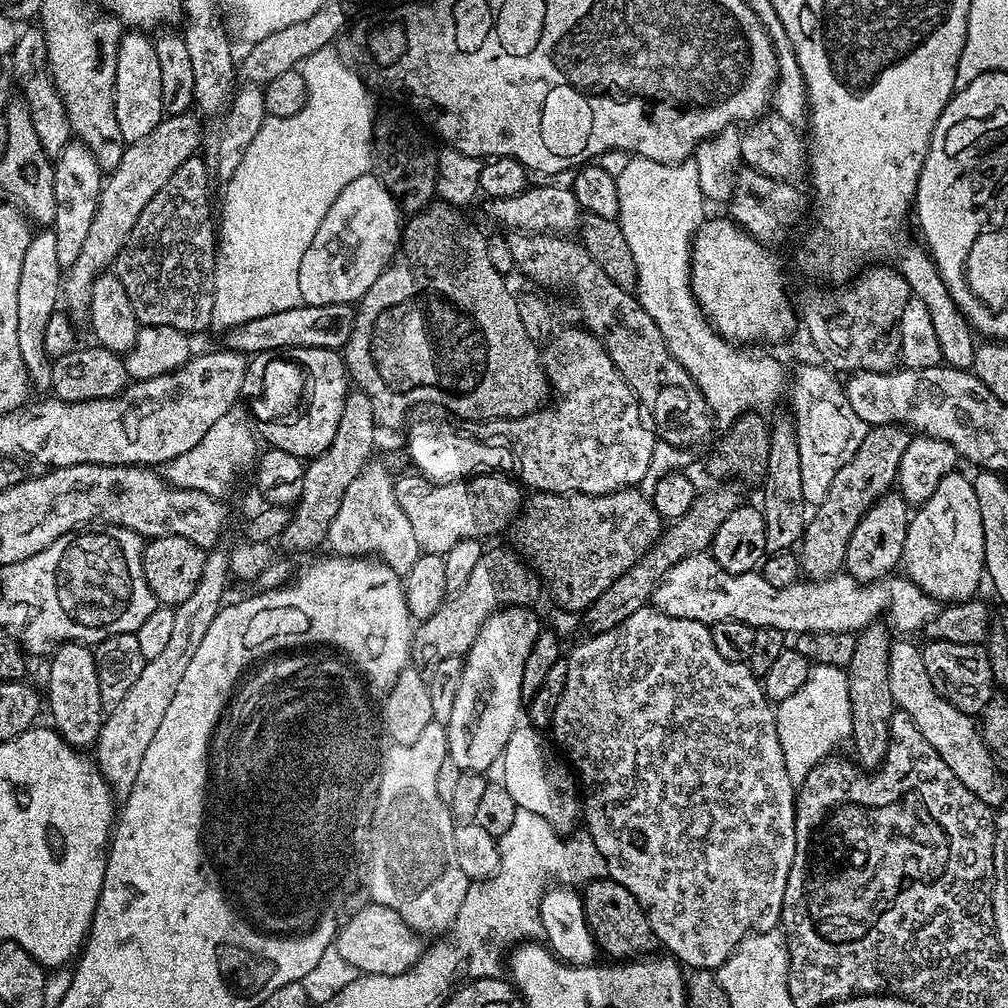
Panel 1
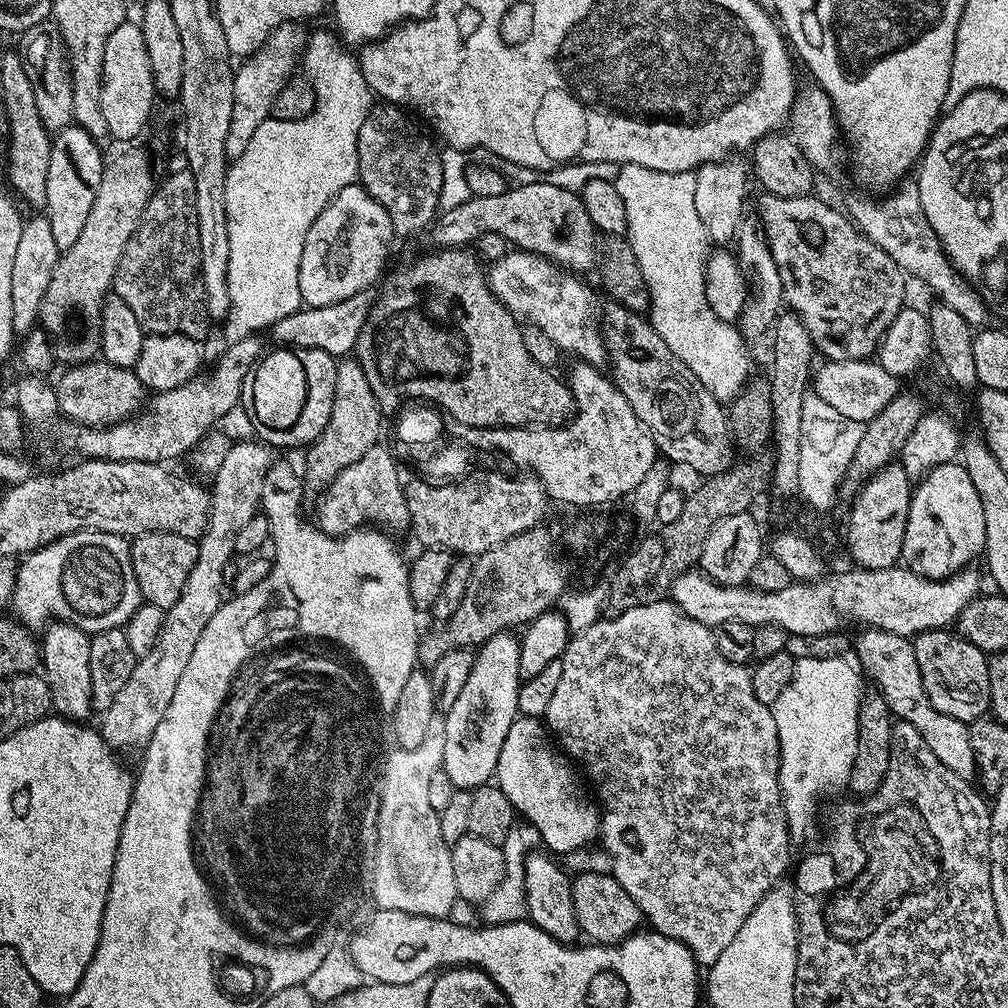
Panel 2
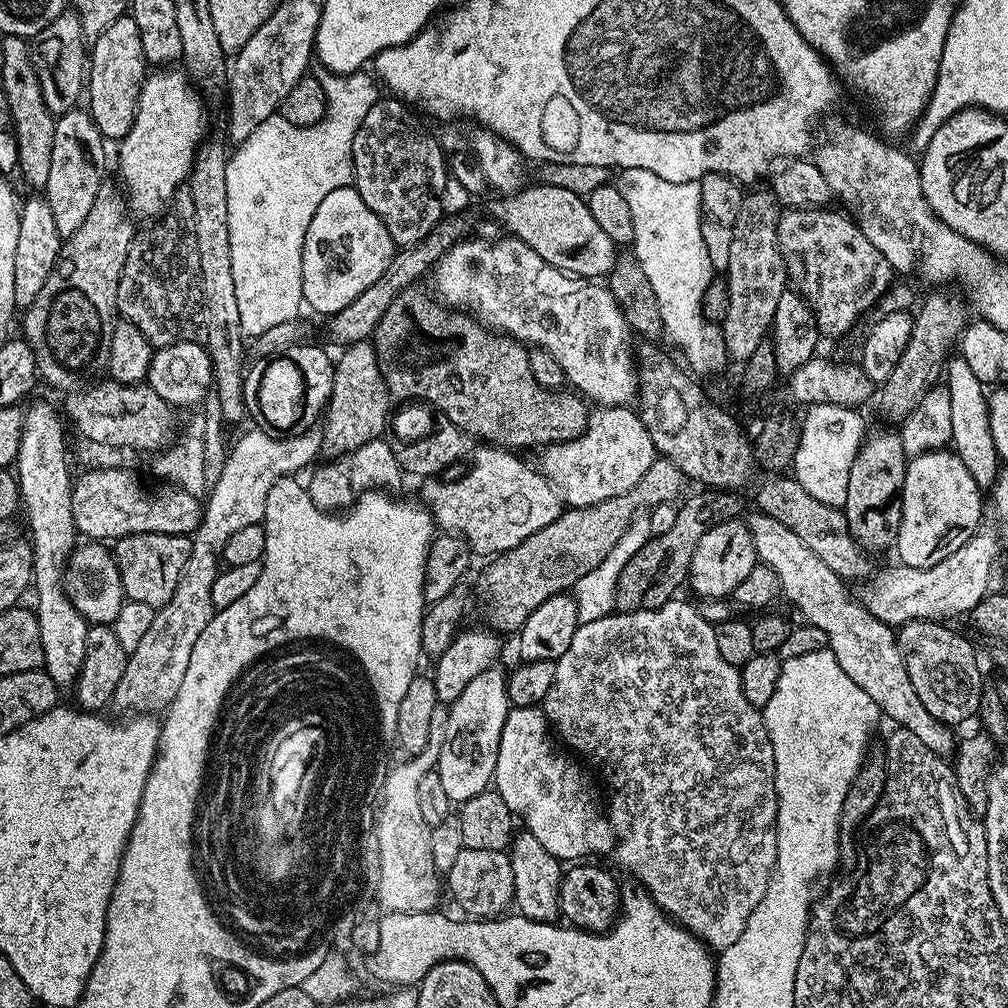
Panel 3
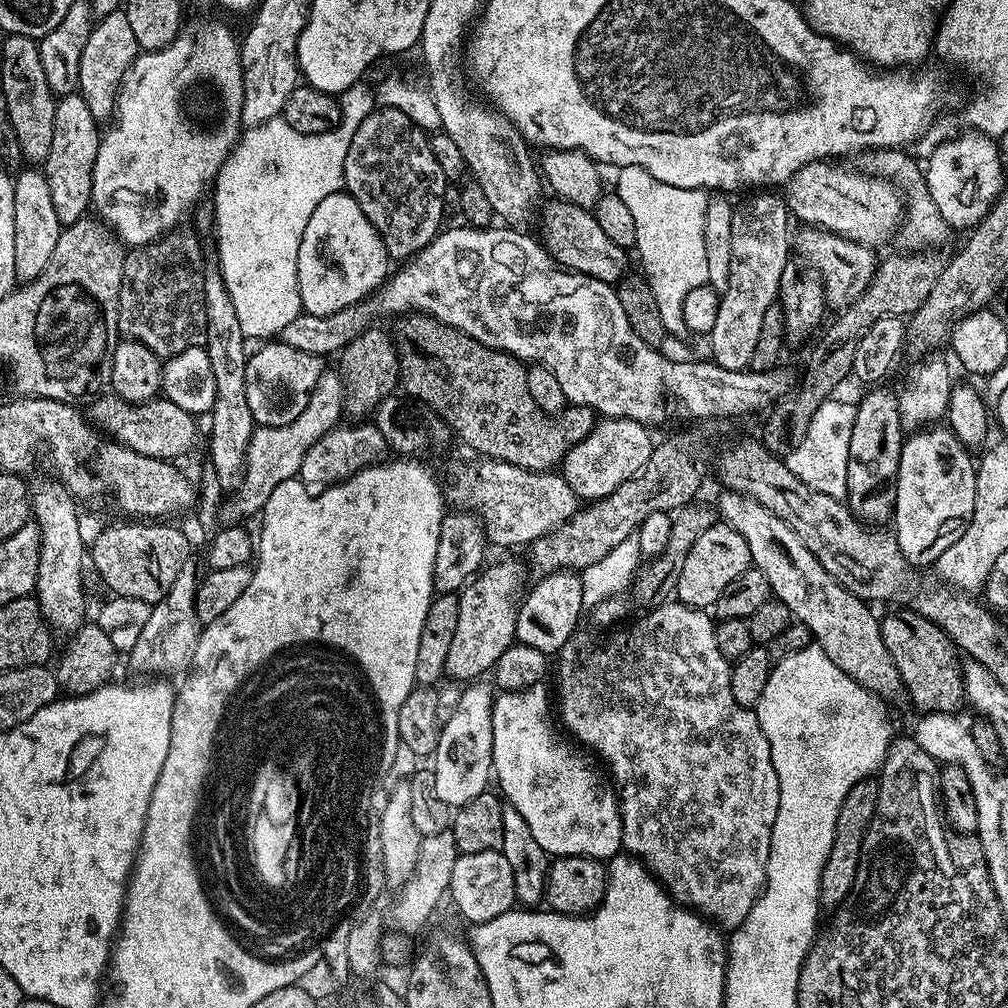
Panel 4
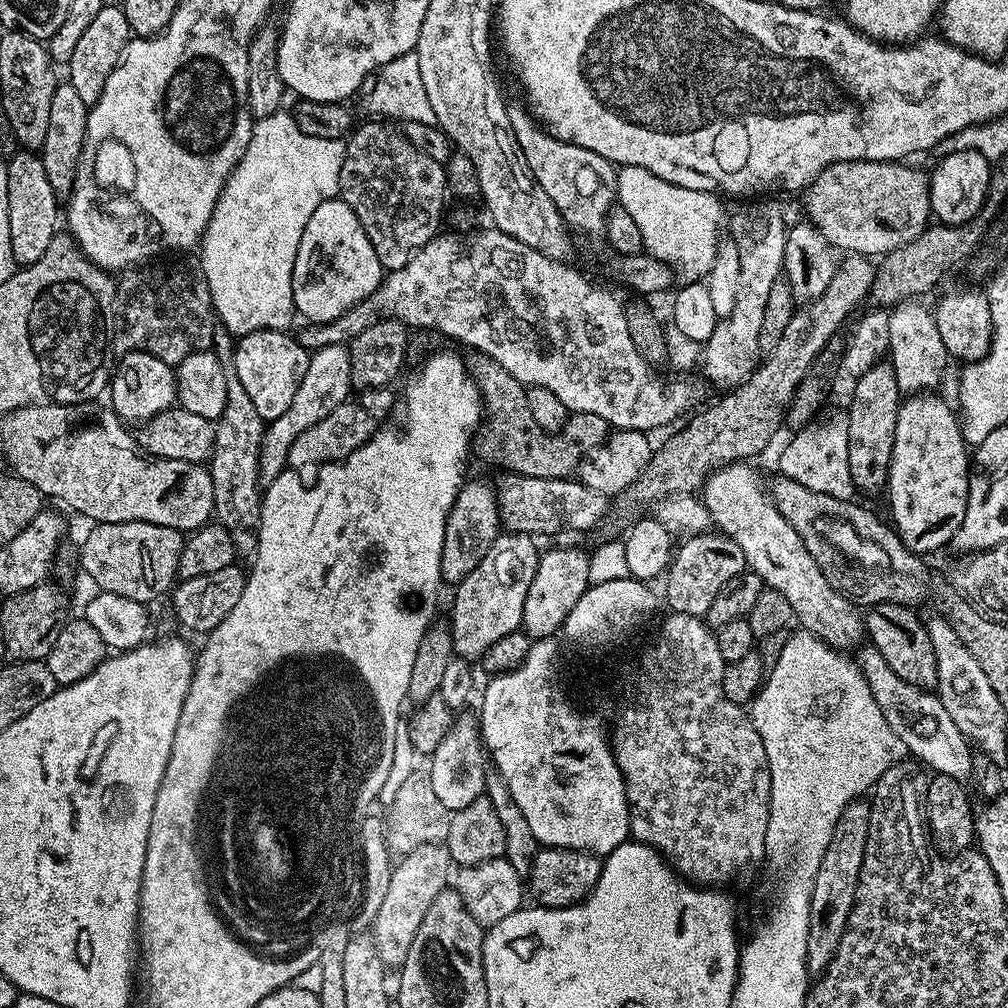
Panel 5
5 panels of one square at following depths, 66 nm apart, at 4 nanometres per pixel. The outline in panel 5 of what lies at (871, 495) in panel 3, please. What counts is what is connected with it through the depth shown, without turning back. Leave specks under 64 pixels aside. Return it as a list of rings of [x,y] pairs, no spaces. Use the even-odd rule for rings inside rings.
[[[891,363],[875,364],[866,374],[855,377],[852,401],[848,404],[848,457],[852,483],[861,493],[871,488],[883,489],[888,482],[890,458],[894,454],[894,430],[898,422],[898,410],[902,403],[902,393],[898,378],[894,378]]]

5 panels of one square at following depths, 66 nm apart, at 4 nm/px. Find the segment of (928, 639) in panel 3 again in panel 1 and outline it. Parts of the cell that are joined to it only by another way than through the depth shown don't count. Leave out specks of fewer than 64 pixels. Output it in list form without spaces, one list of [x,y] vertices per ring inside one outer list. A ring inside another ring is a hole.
[[[929,640],[923,645],[922,655],[926,674],[930,674],[930,682],[943,700],[948,700],[970,717],[983,713],[996,694],[988,649],[984,644],[962,645],[957,642]]]

